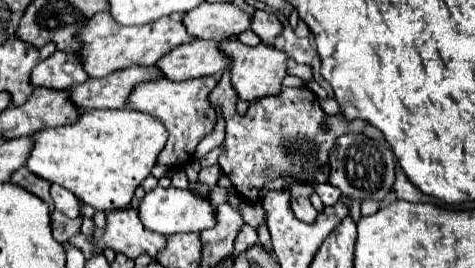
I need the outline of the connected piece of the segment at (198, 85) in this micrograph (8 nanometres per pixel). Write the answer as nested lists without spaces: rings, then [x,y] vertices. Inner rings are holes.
[[[219,73],[189,79],[189,81],[171,81],[171,79],[163,77],[163,79],[147,81],[147,83],[141,83],[139,87],[135,87],[135,91],[131,93],[131,99],[129,99],[129,107],[155,115],[157,119],[163,121],[163,125],[169,131],[169,141],[167,141],[165,149],[161,151],[157,163],[167,165],[171,169],[179,169],[179,165],[183,165],[193,155],[193,151],[201,143],[201,139],[205,139],[213,131],[215,111],[213,111],[213,105],[209,103],[209,93],[219,83],[219,79],[221,79]]]

